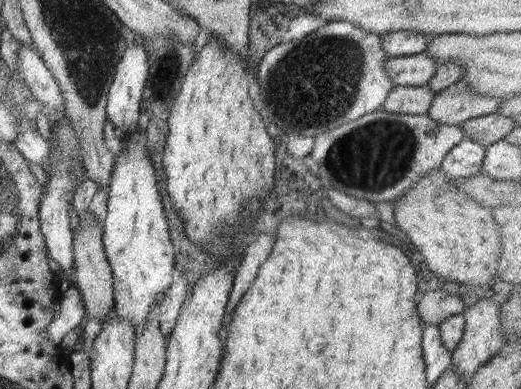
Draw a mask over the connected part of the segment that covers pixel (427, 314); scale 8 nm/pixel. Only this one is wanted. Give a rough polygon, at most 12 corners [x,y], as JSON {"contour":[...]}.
{"contour":[[442,287],[417,305],[423,325],[439,324],[467,309]]}

